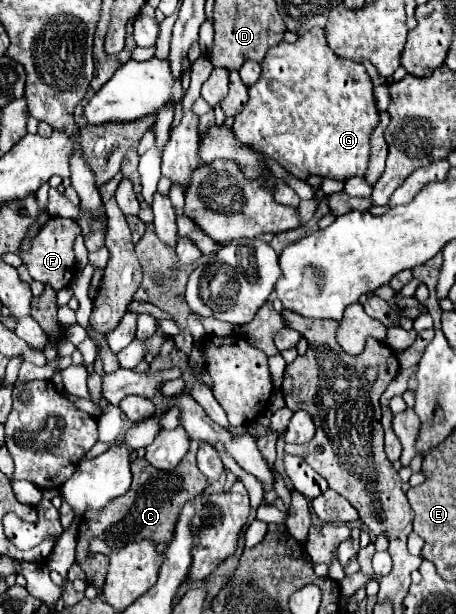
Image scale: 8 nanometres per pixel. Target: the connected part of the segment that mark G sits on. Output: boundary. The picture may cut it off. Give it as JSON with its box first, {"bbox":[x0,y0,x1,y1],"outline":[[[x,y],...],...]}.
{"bbox":[234,29,378,181],"outline":[[[322,29],[304,33],[298,43],[282,41],[280,45],[274,45],[268,49],[260,65],[262,75],[256,85],[248,89],[248,105],[234,117],[234,131],[238,139],[262,149],[264,155],[298,179],[308,179],[310,175],[332,177],[338,181],[362,177],[370,159],[370,131],[378,125],[374,87],[364,65],[334,55]]]}

